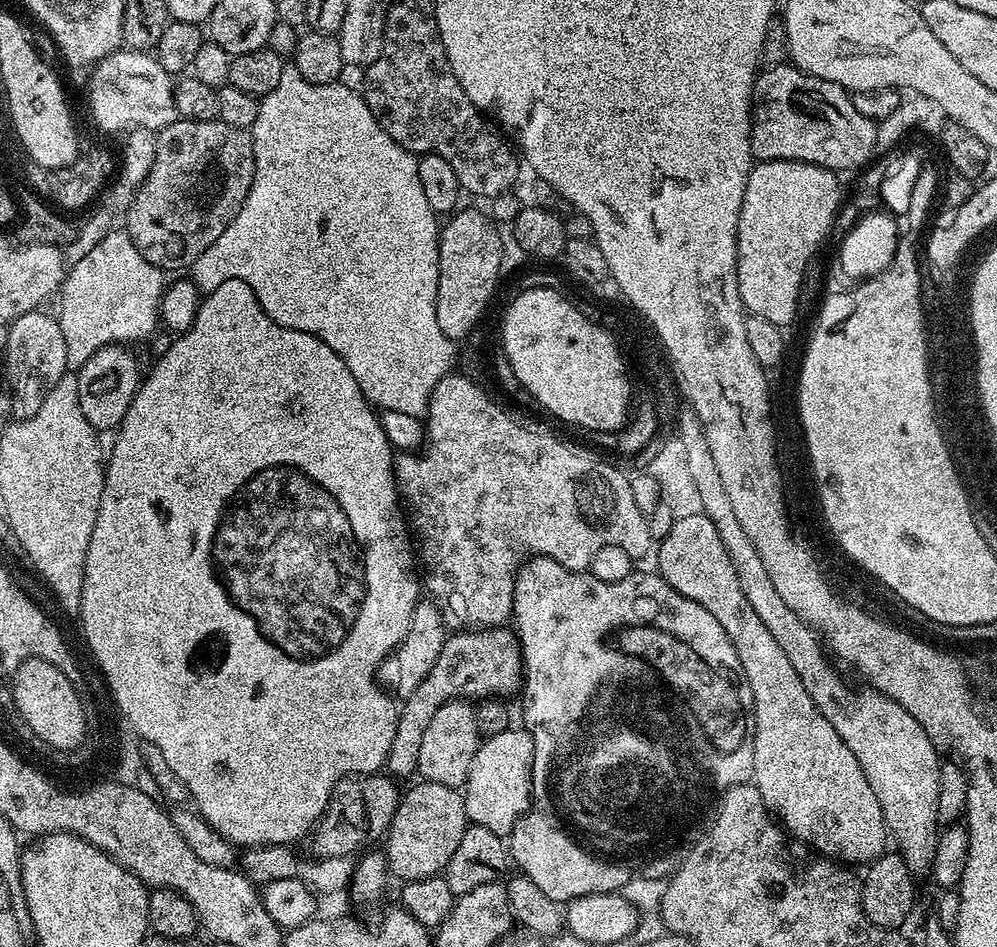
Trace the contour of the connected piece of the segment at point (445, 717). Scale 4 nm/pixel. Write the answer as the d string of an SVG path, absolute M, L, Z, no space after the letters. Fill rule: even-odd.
M464 698L446 701L434 714L426 734L422 734L416 772L430 782L463 789L470 774L470 762L474 762L474 754L480 749L481 739L475 707Z

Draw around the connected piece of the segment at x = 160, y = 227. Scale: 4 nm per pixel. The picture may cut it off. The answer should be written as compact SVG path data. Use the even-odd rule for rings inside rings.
M177 118L170 126L159 129L156 140L160 144L159 152L157 152L156 168L153 168L148 184L144 186L143 192L140 192L135 208L132 208L131 227L127 234L142 254L142 258L146 258L146 262L150 262L154 267L171 274L171 272L178 271L179 268L191 269L192 263L209 248L210 241L217 239L218 234L222 234L222 230L226 230L226 226L230 226L230 222L236 217L238 210L242 210L242 202L246 202L246 194L250 194L250 186L254 182L254 146L252 145L251 135L245 129L226 126L226 122L222 122L218 118L215 120Z

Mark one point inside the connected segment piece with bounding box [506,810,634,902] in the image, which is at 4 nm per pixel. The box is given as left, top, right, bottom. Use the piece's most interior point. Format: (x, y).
(545, 854)

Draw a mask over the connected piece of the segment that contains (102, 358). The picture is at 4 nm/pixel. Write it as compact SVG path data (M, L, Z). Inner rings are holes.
M107 344L102 346L75 373L78 382L78 406L82 406L82 414L86 414L86 422L96 429L97 433L111 433L119 428L126 410L130 410L130 402L136 396L136 390L142 383L142 371L136 365L129 349L123 344Z

